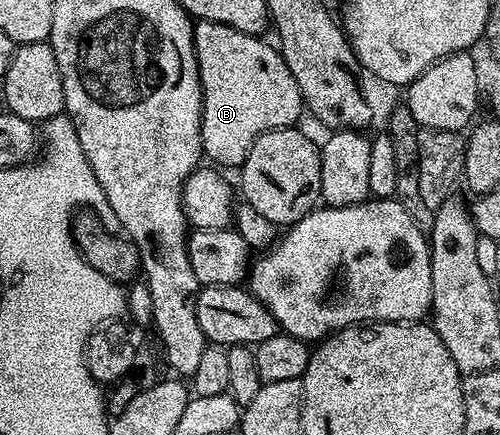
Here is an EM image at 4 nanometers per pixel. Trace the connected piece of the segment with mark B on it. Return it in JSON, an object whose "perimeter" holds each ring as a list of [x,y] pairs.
{"perimeter":[[[194,21],[194,50],[196,51],[196,63],[198,64],[200,87],[202,88],[202,151],[205,160],[215,166],[234,165],[234,167],[241,167],[246,162],[246,156],[252,147],[252,143],[256,143],[256,139],[260,139],[260,135],[264,135],[273,129],[288,129],[297,126],[299,124],[298,116],[304,113],[300,87],[296,83],[292,71],[288,71],[288,63],[284,63],[281,52],[273,44],[270,46],[268,42],[262,40],[264,39],[261,36],[245,34],[244,31],[238,31],[235,27],[226,26],[224,23]]]}

